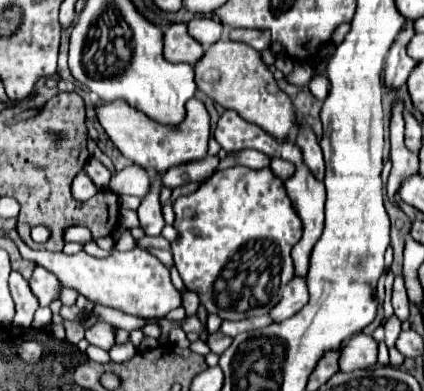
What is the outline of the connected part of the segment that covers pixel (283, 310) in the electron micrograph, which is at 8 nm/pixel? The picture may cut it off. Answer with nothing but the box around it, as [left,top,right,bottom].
[270,277,308,323]

